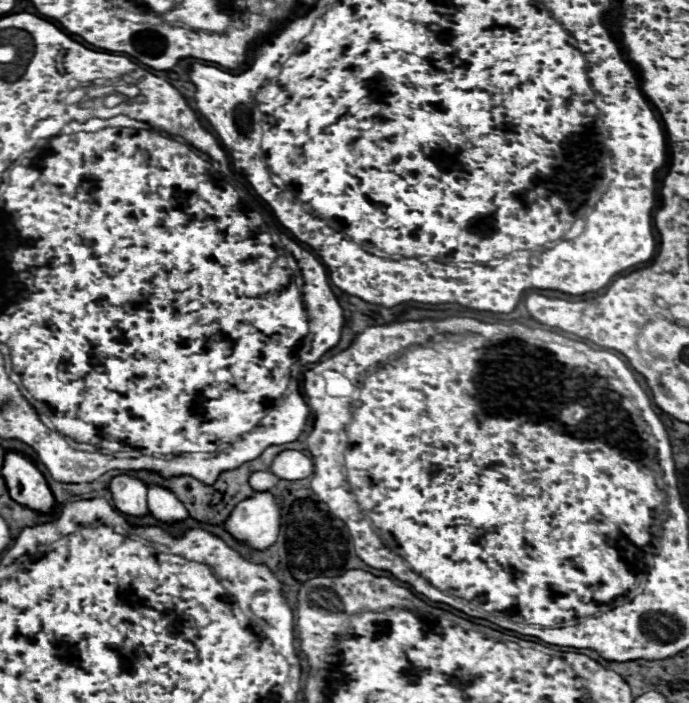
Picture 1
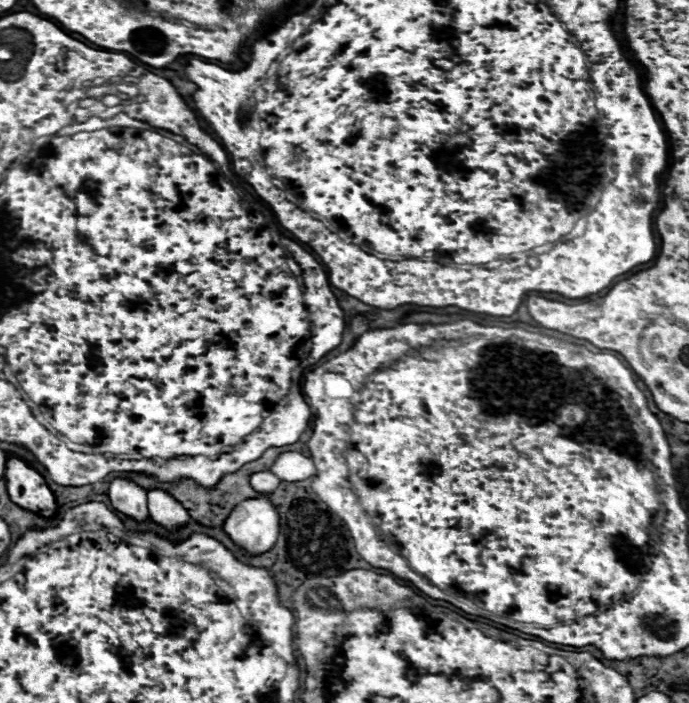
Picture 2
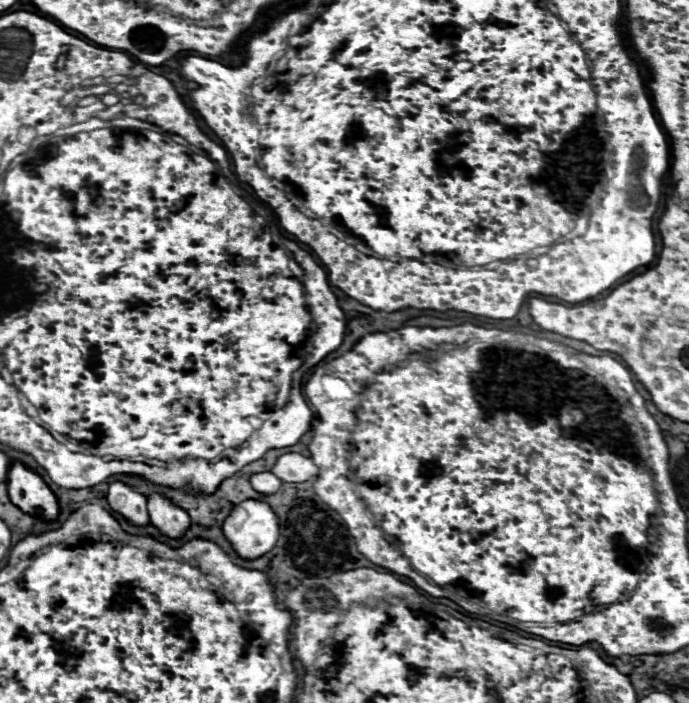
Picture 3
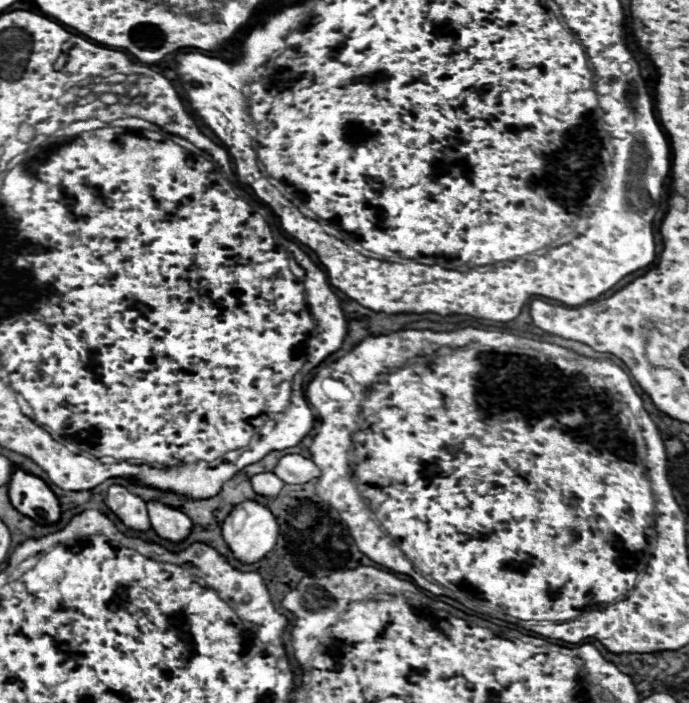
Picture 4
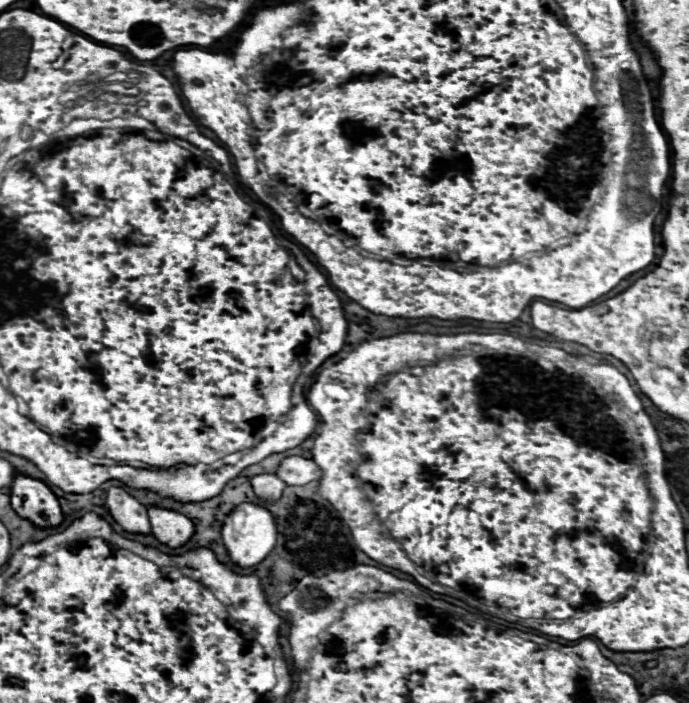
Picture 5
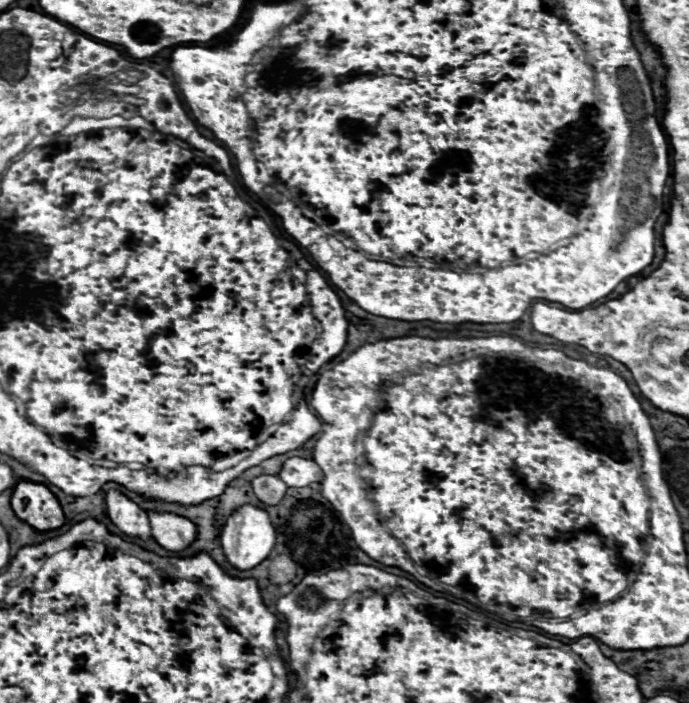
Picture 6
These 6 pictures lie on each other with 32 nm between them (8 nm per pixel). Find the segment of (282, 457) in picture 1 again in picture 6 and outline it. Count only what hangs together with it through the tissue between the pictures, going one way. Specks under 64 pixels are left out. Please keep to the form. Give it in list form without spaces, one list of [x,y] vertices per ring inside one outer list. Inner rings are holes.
[[[288,458],[282,464],[282,470],[278,474],[286,486],[294,486],[294,488],[304,488],[312,482],[320,482],[324,478],[322,470],[318,468],[318,464],[314,460],[306,460],[306,458]]]

